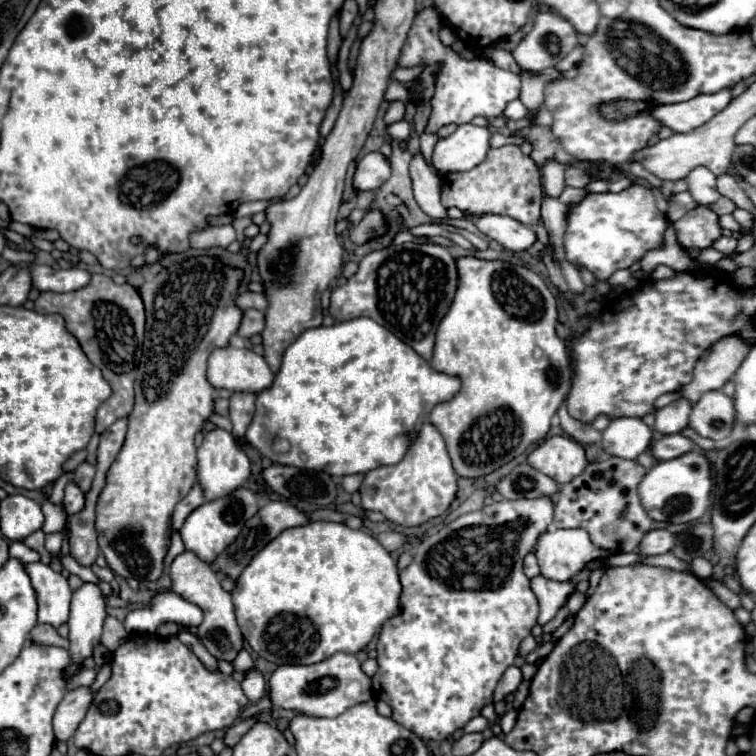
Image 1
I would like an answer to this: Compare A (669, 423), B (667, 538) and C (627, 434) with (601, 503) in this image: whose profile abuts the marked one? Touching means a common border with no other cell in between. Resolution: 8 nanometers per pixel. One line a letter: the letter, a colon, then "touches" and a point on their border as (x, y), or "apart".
A: apart
B: touches (642, 538)
C: touches (620, 457)

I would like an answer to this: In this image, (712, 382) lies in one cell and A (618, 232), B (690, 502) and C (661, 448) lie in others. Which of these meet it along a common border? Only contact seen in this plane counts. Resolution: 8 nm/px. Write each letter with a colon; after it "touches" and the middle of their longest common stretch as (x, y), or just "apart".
A: apart
B: apart
C: apart

